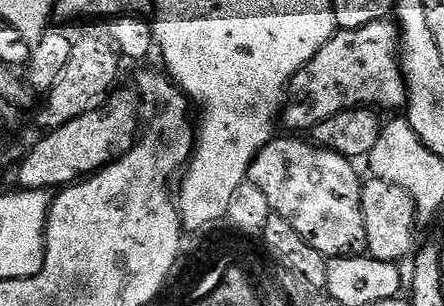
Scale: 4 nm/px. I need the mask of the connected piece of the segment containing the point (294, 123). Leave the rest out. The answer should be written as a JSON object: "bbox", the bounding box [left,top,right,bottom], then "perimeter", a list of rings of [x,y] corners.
{"bbox":[280,20,406,132],"perimeter":[[[383,20],[364,24],[364,28],[334,33],[328,44],[292,76],[280,122],[290,129],[287,131],[310,132],[316,124],[328,120],[328,116],[336,116],[336,112],[359,108],[401,111],[405,104],[406,79],[400,65],[400,35],[393,21]]]}

